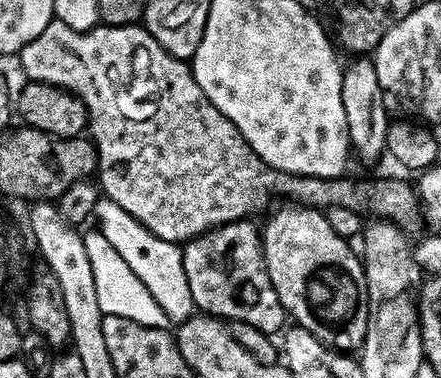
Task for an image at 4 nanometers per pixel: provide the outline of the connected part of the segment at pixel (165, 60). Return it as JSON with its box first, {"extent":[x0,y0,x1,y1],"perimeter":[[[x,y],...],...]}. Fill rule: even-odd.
{"extent":[19,20,423,244],"perimeter":[[[54,20],[19,51],[20,58],[21,70],[28,81],[46,82],[69,90],[85,105],[89,113],[87,134],[97,148],[95,178],[100,193],[163,240],[178,244],[190,242],[216,226],[240,222],[260,210],[268,211],[272,198],[285,198],[281,200],[322,212],[329,208],[351,208],[351,212],[368,216],[378,210],[381,213],[378,215],[392,220],[406,232],[422,225],[423,211],[416,189],[401,178],[385,178],[369,184],[350,176],[316,178],[271,168],[253,151],[251,144],[247,144],[239,128],[207,100],[203,88],[195,84],[190,63],[171,56],[144,25],[98,24],[94,30],[75,32],[75,28],[67,28],[67,24]]]}

